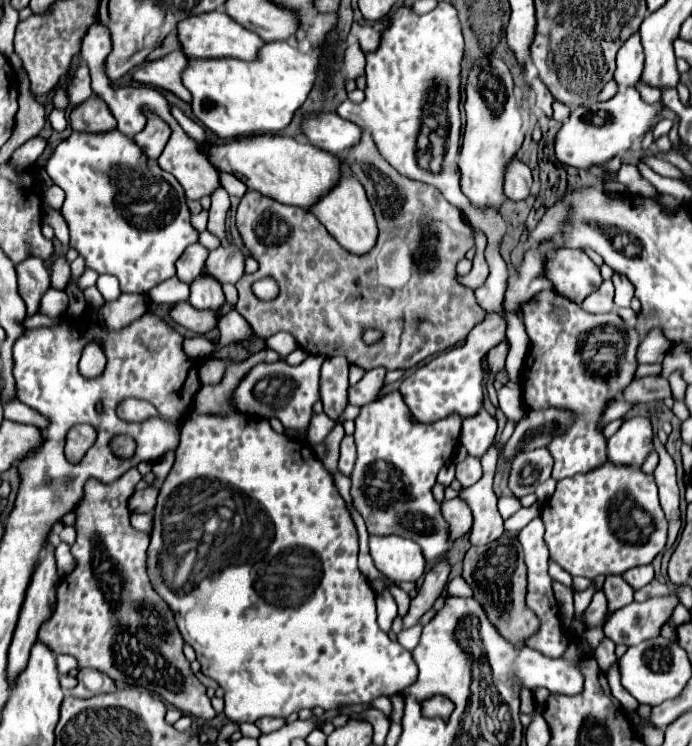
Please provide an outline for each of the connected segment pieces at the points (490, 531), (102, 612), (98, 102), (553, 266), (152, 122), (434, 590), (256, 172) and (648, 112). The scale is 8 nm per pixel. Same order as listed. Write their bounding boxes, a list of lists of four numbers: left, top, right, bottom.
[[459,444,503,544],[39,468,217,720],[69,96,117,132],[545,250,601,304],[133,108,171,158],[403,556,451,628],[209,134,343,208],[555,88,659,170]]

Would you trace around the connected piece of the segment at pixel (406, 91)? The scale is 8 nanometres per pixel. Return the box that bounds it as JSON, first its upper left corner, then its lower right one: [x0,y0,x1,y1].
[337,2,507,312]

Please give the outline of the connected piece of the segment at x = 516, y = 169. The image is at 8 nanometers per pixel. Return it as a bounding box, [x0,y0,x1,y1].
[505,158,533,202]

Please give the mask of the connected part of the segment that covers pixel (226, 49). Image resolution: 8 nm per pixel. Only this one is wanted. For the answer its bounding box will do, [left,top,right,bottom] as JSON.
[177,12,265,60]

